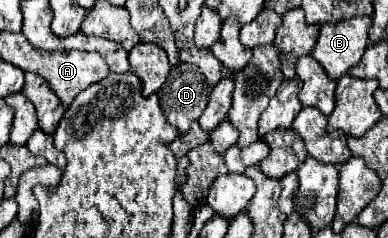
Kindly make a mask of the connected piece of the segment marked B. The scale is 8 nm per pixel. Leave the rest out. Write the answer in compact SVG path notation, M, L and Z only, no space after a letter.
M353 17L321 25L313 57L323 65L331 79L339 79L361 61L367 47L369 27L371 17Z

